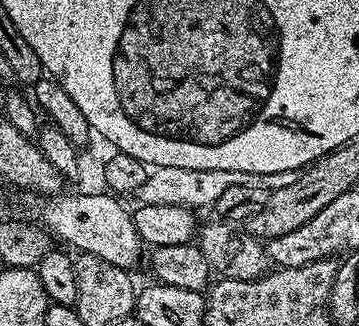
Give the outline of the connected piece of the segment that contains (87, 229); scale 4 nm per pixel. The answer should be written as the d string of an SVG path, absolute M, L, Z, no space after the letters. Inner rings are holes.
M59 192L49 195L46 202L38 210L37 221L49 230L55 239L58 238L67 247L75 246L75 251L92 256L100 256L100 260L108 260L108 264L116 264L120 268L130 270L144 258L144 243L136 232L133 213L121 206L113 193L102 194L66 194Z

